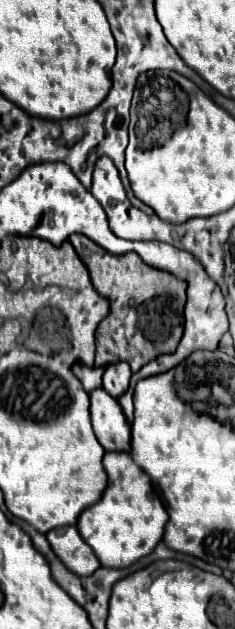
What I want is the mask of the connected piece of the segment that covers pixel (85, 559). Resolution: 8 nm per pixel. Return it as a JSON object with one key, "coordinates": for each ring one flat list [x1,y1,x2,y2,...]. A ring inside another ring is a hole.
{"coordinates":[[62,527,62,529,50,531,46,537,52,551,74,575,86,577,100,567,94,551,84,543,76,527]]}

